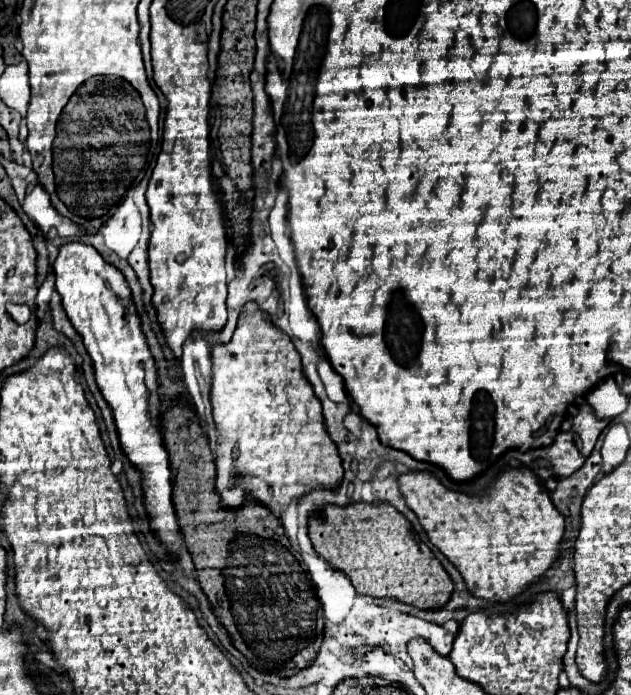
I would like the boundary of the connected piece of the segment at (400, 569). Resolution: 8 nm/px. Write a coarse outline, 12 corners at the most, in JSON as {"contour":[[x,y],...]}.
{"contour":[[388,502],[326,504],[314,550],[360,594],[440,608],[450,576]]}

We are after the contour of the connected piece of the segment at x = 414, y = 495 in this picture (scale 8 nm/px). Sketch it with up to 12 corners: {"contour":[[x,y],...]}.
{"contour":[[528,468],[484,496],[426,470],[406,504],[474,596],[506,602],[558,556],[564,518]]}

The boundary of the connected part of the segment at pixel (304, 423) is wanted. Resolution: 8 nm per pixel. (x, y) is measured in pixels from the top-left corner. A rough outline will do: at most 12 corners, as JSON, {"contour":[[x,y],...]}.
{"contour":[[256,304],[212,346],[216,490],[272,514],[342,460]]}

